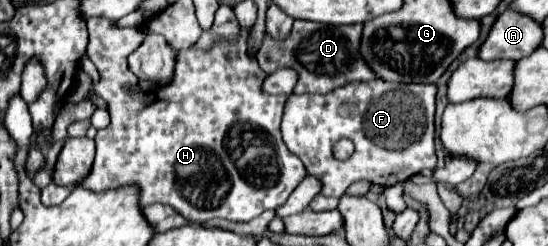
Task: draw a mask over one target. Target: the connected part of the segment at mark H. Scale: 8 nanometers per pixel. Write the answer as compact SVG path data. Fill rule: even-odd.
M94 19L94 21L86 21L86 24L89 33L88 53L86 55L90 57L90 61L100 71L100 83L94 85L92 91L108 101L108 111L110 111L112 121L110 121L110 125L106 129L100 129L98 135L96 135L96 159L92 163L90 173L82 181L72 185L72 189L74 187L82 187L82 189L88 189L88 191L94 191L94 193L102 193L102 191L110 191L110 189L136 187L138 189L138 203L142 207L152 205L152 203L170 205L178 213L182 213L190 223L206 223L206 221L216 219L216 217L218 219L228 219L228 221L252 221L254 217L258 217L266 209L278 209L278 207L282 207L286 203L286 199L292 195L292 191L298 187L298 183L306 177L306 167L302 165L302 161L294 153L290 153L286 149L286 145L282 141L280 119L282 119L282 109L284 109L286 97L274 97L274 95L262 93L262 79L266 77L266 73L258 67L258 61L248 57L248 53L246 53L246 49L248 49L248 45L246 45L248 29L241 27L240 37L236 41L218 39L214 43L214 49L210 49L210 51L188 49L188 51L178 53L178 69L176 69L176 75L174 75L174 81L170 83L170 87L164 87L162 91L158 91L154 103L144 103L138 97L124 97L124 89L122 89L124 85L134 85L136 83L136 77L128 71L126 57L142 43L142 33L138 33L134 27L130 27L130 29L114 27L114 21L98 21L98 19ZM218 185L222 185L222 199L214 197L214 191L216 191Z

